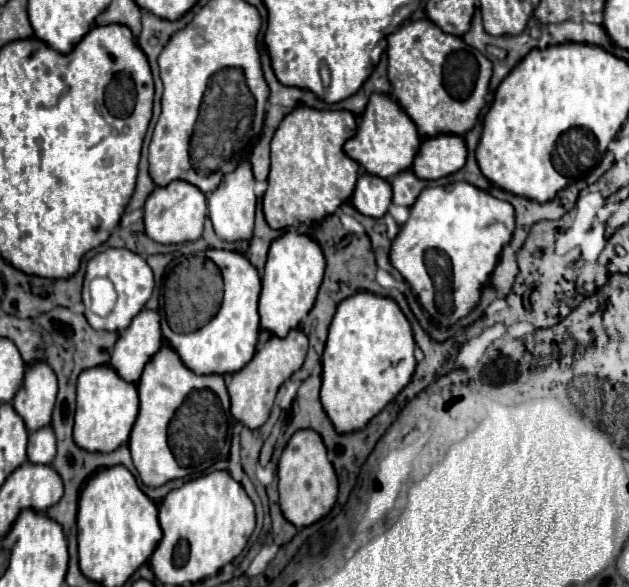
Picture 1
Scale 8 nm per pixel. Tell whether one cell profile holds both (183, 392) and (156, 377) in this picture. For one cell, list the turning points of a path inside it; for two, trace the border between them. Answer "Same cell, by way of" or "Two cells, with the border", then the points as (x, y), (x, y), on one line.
Same cell, by way of (172, 383)

